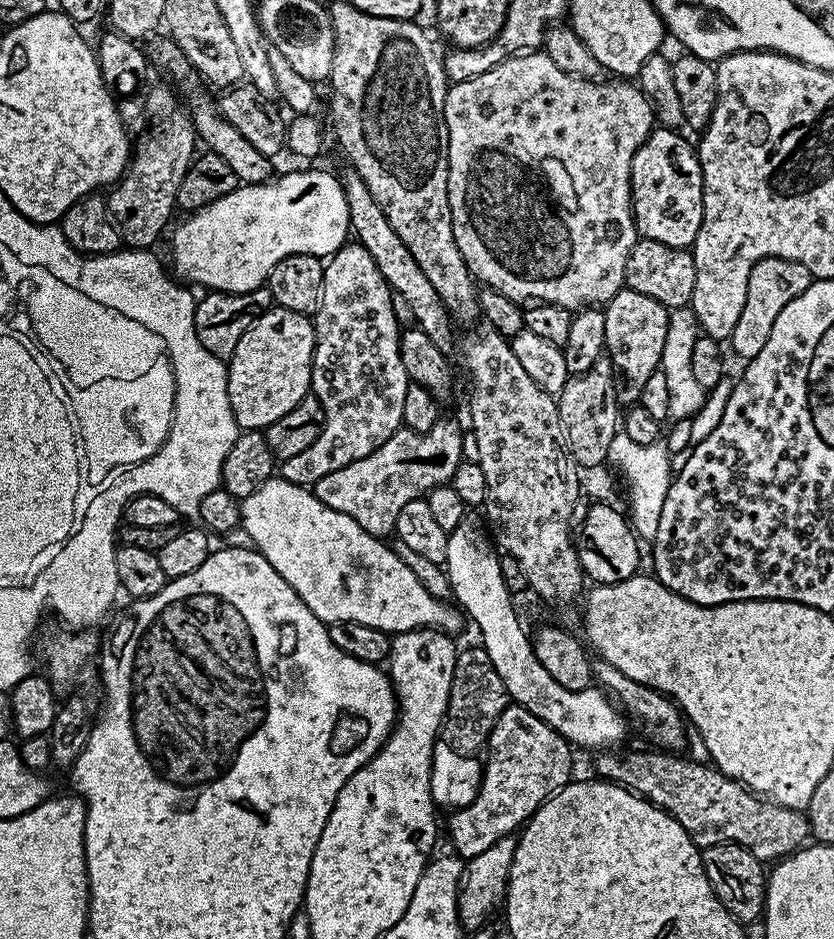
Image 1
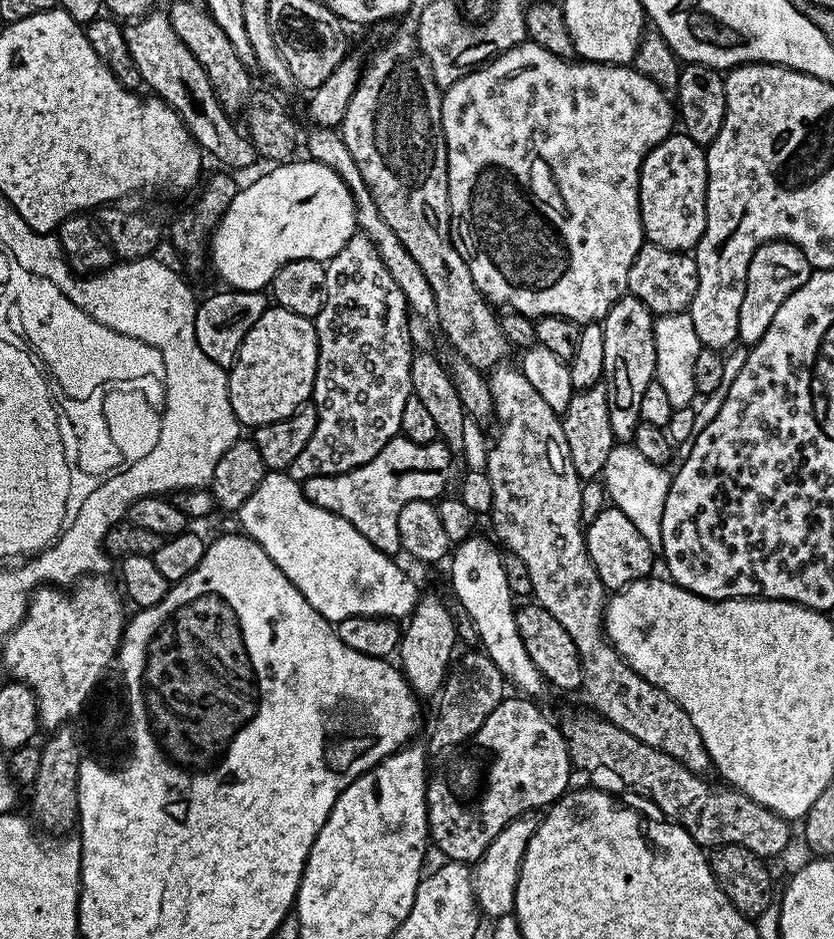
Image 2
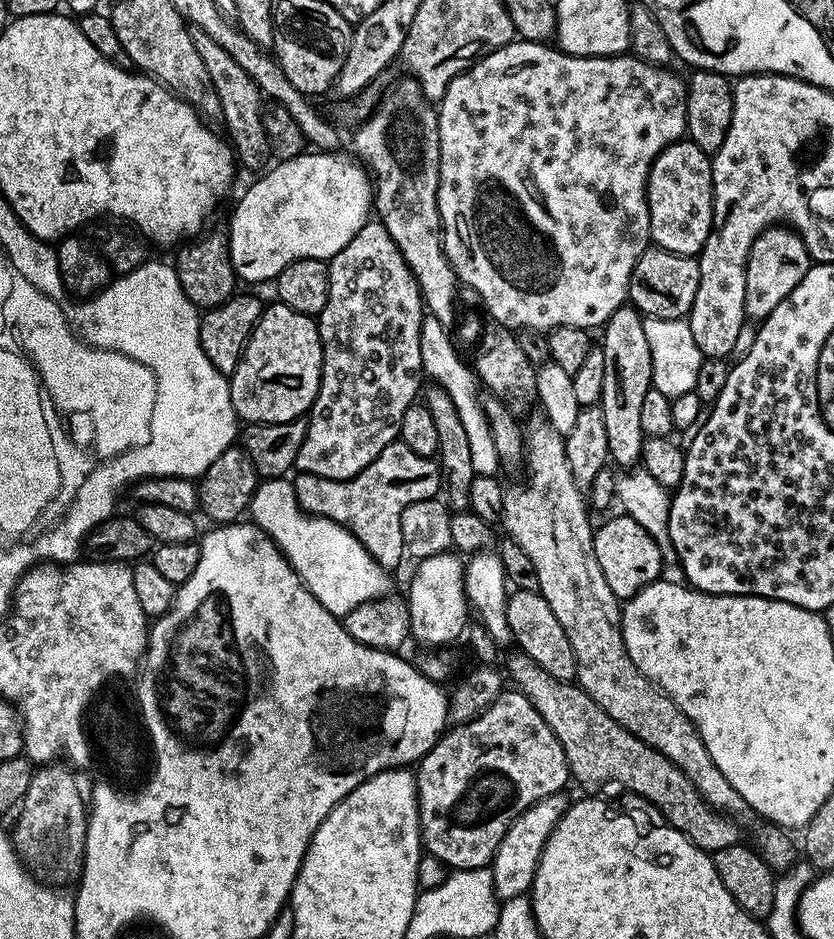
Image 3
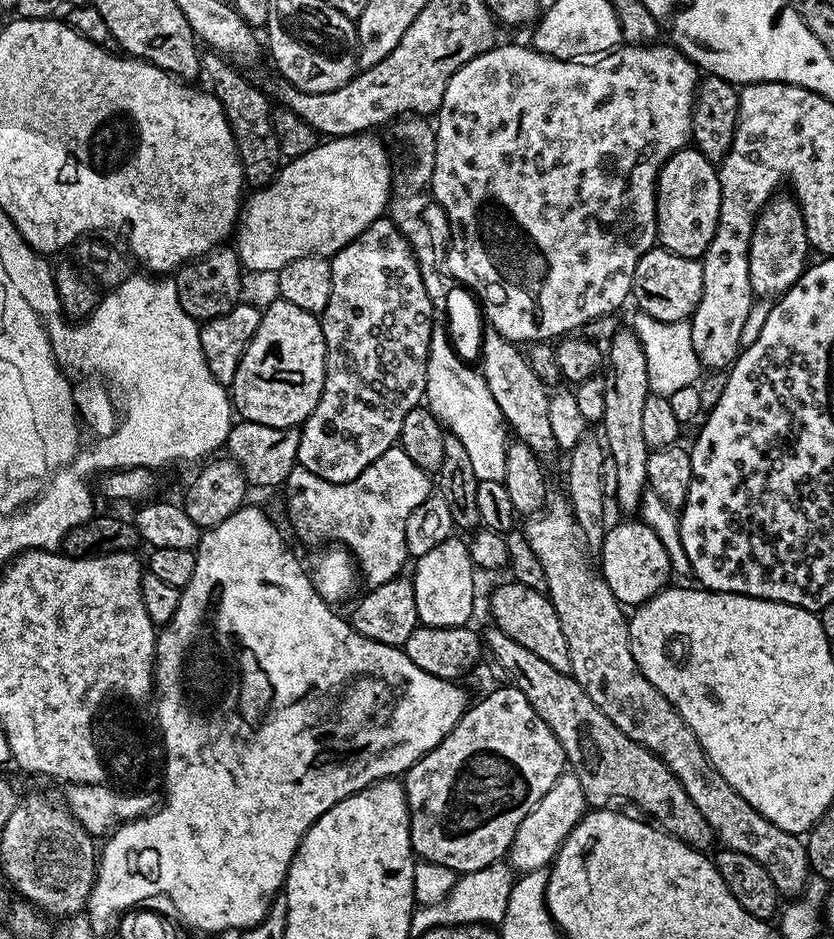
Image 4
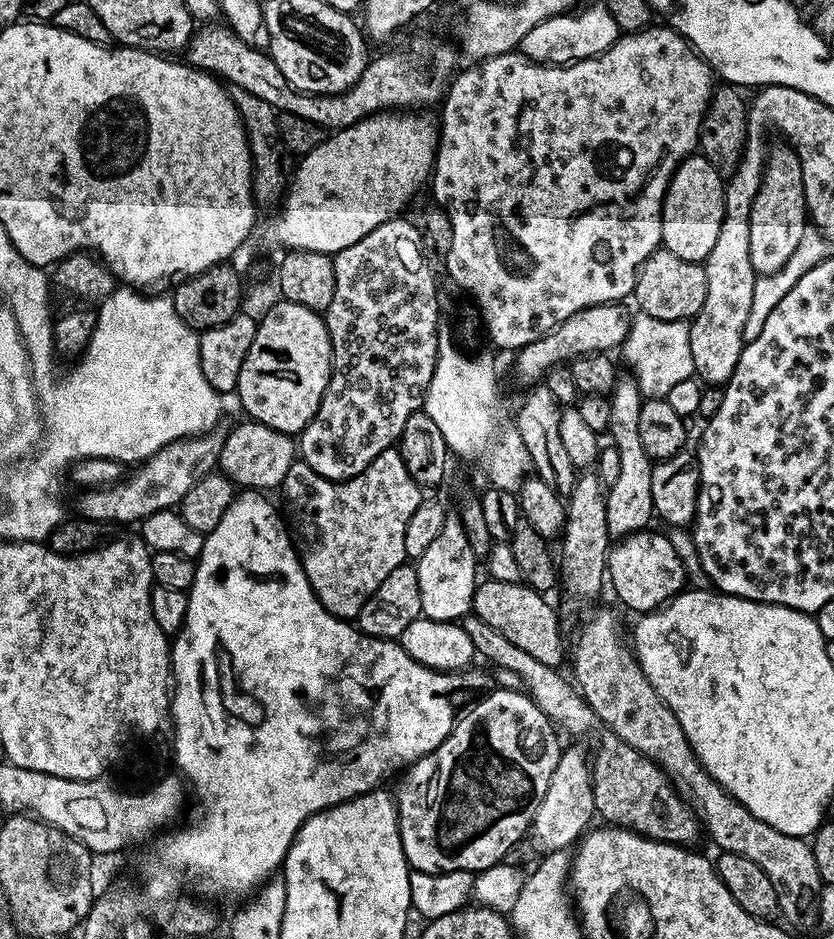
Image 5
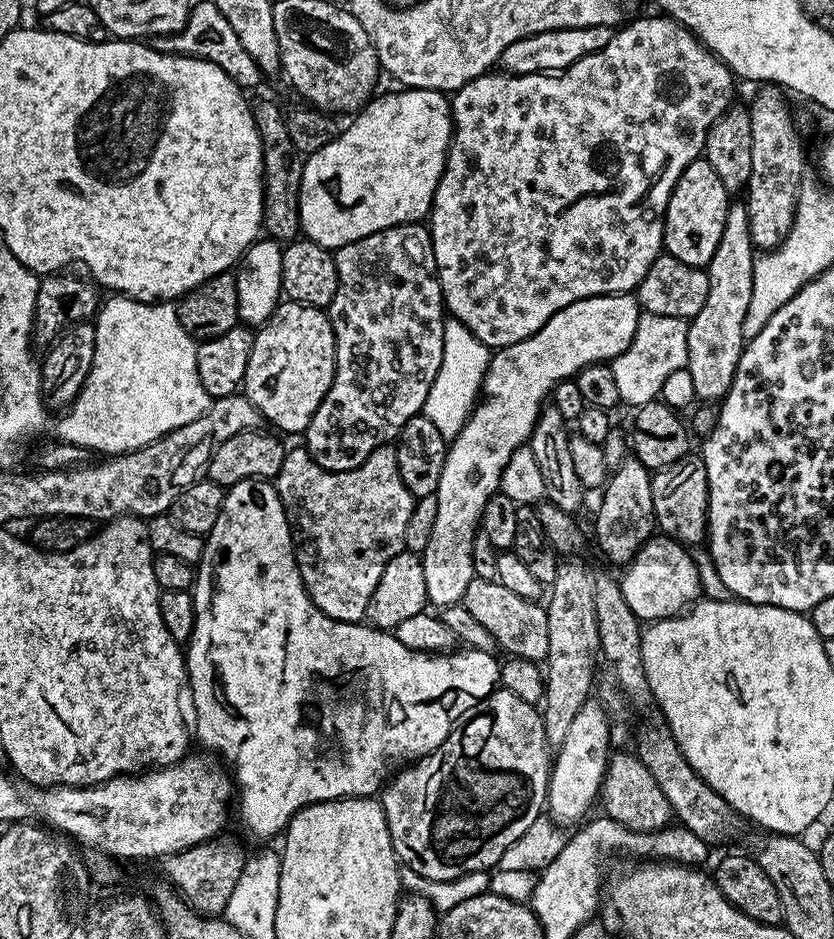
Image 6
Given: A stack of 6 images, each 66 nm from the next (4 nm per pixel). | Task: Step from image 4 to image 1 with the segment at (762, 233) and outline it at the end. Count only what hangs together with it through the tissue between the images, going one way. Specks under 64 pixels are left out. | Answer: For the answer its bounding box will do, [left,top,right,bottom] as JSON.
[730,256,813,361]

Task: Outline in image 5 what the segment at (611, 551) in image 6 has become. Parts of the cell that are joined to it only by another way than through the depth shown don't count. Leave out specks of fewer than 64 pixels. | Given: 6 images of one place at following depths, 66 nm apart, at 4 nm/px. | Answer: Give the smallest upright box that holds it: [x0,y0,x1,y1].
[606,374,654,538]

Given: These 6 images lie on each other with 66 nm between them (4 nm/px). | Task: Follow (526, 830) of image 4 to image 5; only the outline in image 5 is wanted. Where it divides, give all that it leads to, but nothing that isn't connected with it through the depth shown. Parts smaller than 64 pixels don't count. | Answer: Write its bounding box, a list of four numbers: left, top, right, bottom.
[531,747,596,853]

